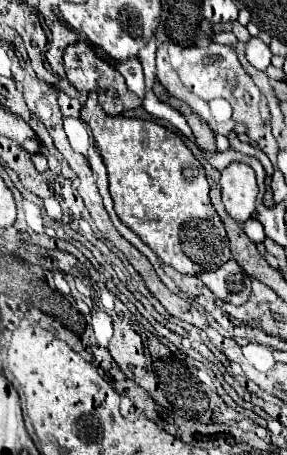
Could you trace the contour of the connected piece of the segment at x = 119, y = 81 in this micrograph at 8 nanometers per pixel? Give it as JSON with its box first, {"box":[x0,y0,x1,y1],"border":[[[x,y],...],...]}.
{"box":[64,41,142,117],"border":[[[78,41],[78,43],[70,45],[70,47],[66,47],[66,51],[64,51],[64,67],[66,67],[68,81],[70,81],[76,89],[80,89],[80,91],[86,91],[86,93],[96,91],[96,93],[98,93],[98,103],[100,103],[100,107],[102,107],[108,115],[112,115],[112,117],[114,117],[114,115],[120,115],[122,111],[136,109],[136,107],[142,105],[142,101],[138,99],[138,95],[128,89],[122,73],[120,73],[114,65],[110,65],[106,59],[98,57],[96,51],[94,51],[88,43],[84,43],[84,41]]]}

